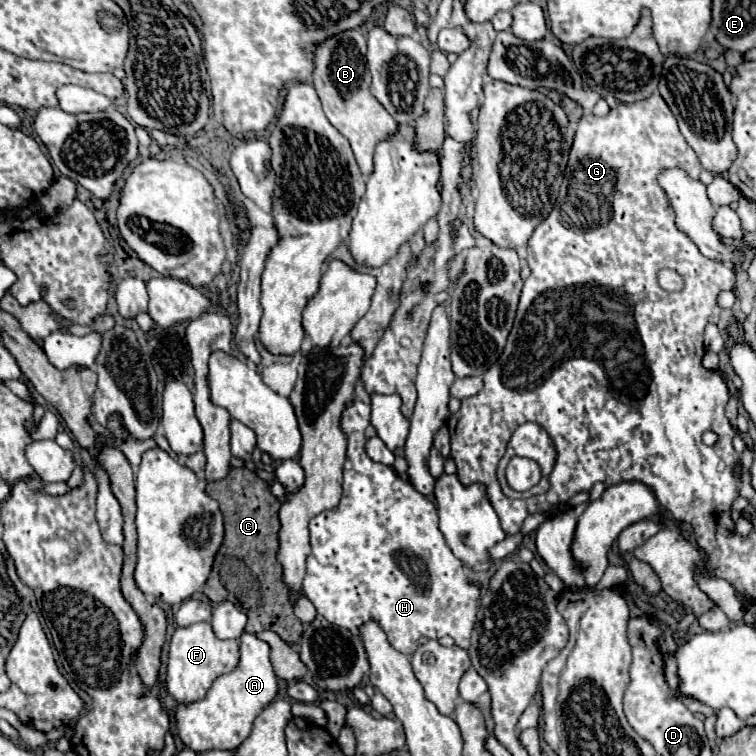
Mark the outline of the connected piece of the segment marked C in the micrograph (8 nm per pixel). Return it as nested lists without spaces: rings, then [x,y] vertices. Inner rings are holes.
[[[234,467],[228,473],[228,479],[208,483],[206,493],[220,503],[226,535],[220,551],[216,553],[210,579],[204,585],[204,595],[212,603],[236,599],[240,609],[248,615],[248,633],[260,633],[262,629],[270,629],[278,633],[286,643],[296,645],[302,635],[302,621],[296,619],[294,607],[290,605],[288,587],[282,581],[282,567],[276,559],[280,503],[270,495],[270,485],[266,497],[266,481],[262,481],[254,471],[248,471],[246,467]],[[260,501],[272,501],[272,513],[268,505],[260,507]]]

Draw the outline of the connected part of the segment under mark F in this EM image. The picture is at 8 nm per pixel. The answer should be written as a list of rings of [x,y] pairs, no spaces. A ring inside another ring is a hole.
[[[194,623],[190,627],[176,629],[170,641],[166,689],[180,705],[196,703],[196,699],[204,699],[214,679],[228,671],[234,671],[238,661],[240,661],[240,643],[234,639],[222,641],[214,637],[210,623]]]

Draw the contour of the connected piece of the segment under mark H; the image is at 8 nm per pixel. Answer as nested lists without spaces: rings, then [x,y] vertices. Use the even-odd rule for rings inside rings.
[[[354,399],[342,417],[342,429],[348,437],[342,483],[344,493],[336,509],[316,515],[310,523],[312,553],[306,559],[304,593],[324,619],[352,631],[352,635],[356,635],[360,641],[364,641],[360,627],[376,621],[384,629],[388,643],[406,657],[416,651],[420,637],[440,639],[450,635],[458,647],[468,649],[470,633],[476,623],[476,609],[480,607],[480,585],[474,583],[470,571],[452,555],[450,547],[446,545],[444,535],[438,529],[436,505],[414,491],[408,481],[400,479],[392,467],[374,463],[366,455],[364,431],[368,425],[370,405]]]

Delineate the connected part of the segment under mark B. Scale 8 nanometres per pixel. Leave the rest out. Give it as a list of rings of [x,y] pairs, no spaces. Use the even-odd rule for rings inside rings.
[[[348,29],[342,33],[336,33],[332,37],[328,37],[326,41],[316,45],[314,51],[314,89],[318,91],[318,97],[322,101],[324,113],[328,117],[328,121],[350,141],[354,157],[360,165],[360,171],[364,175],[368,175],[372,171],[372,157],[374,157],[374,149],[378,145],[378,141],[386,139],[392,131],[396,131],[396,121],[392,119],[392,115],[388,115],[388,111],[384,111],[384,107],[380,107],[380,101],[370,93],[370,79],[368,79],[368,67],[366,67],[366,37],[362,31],[358,29]]]

